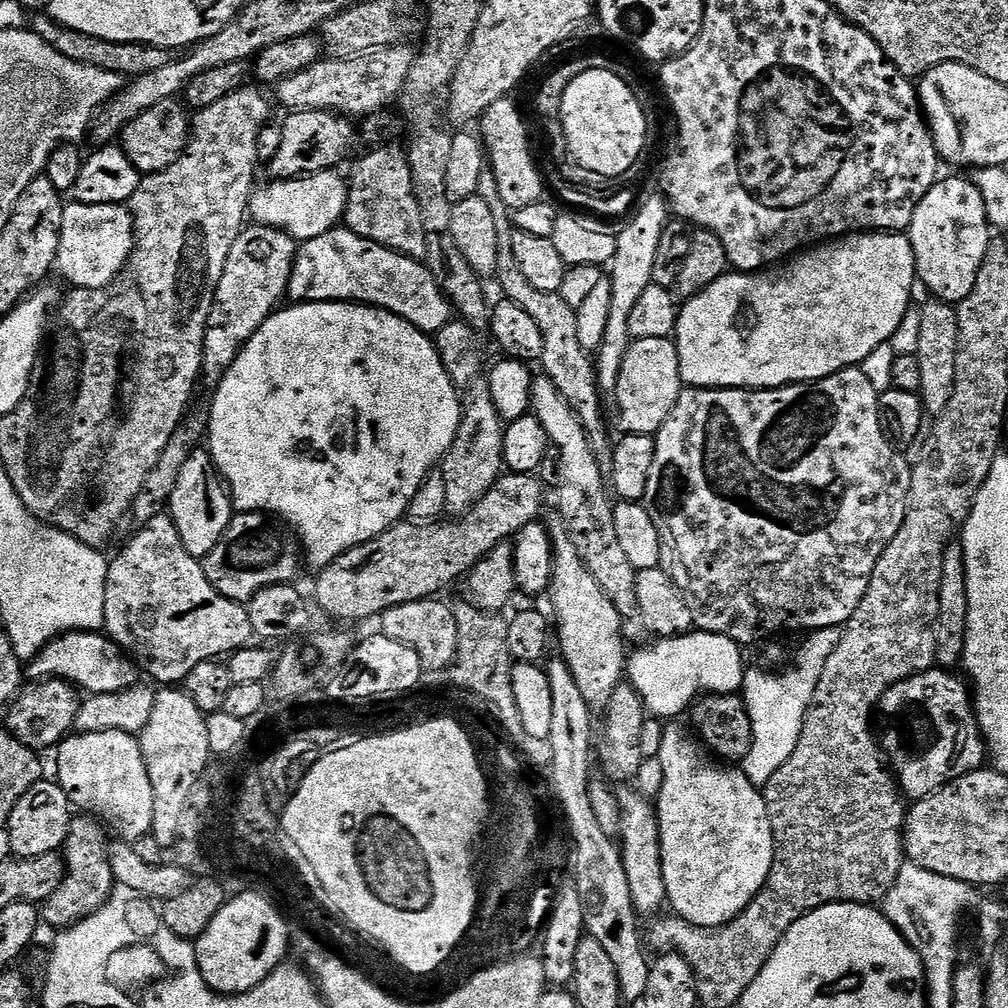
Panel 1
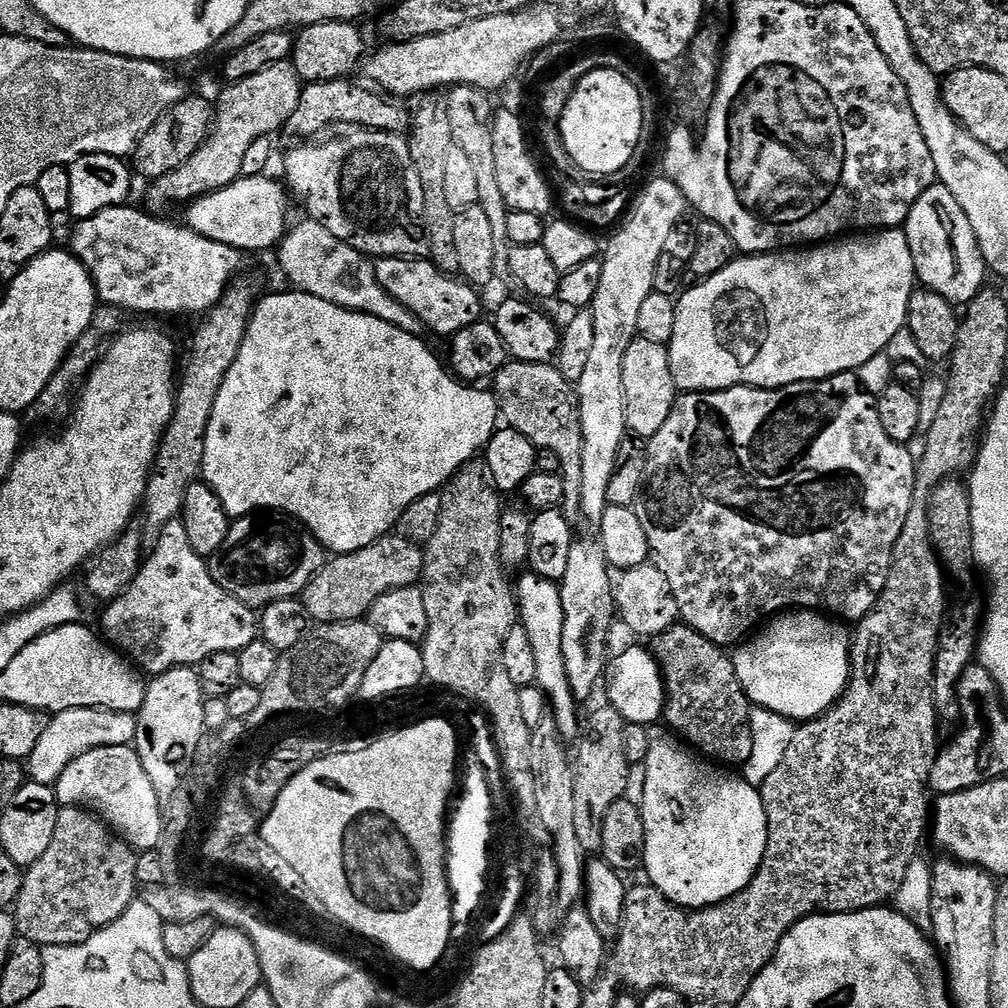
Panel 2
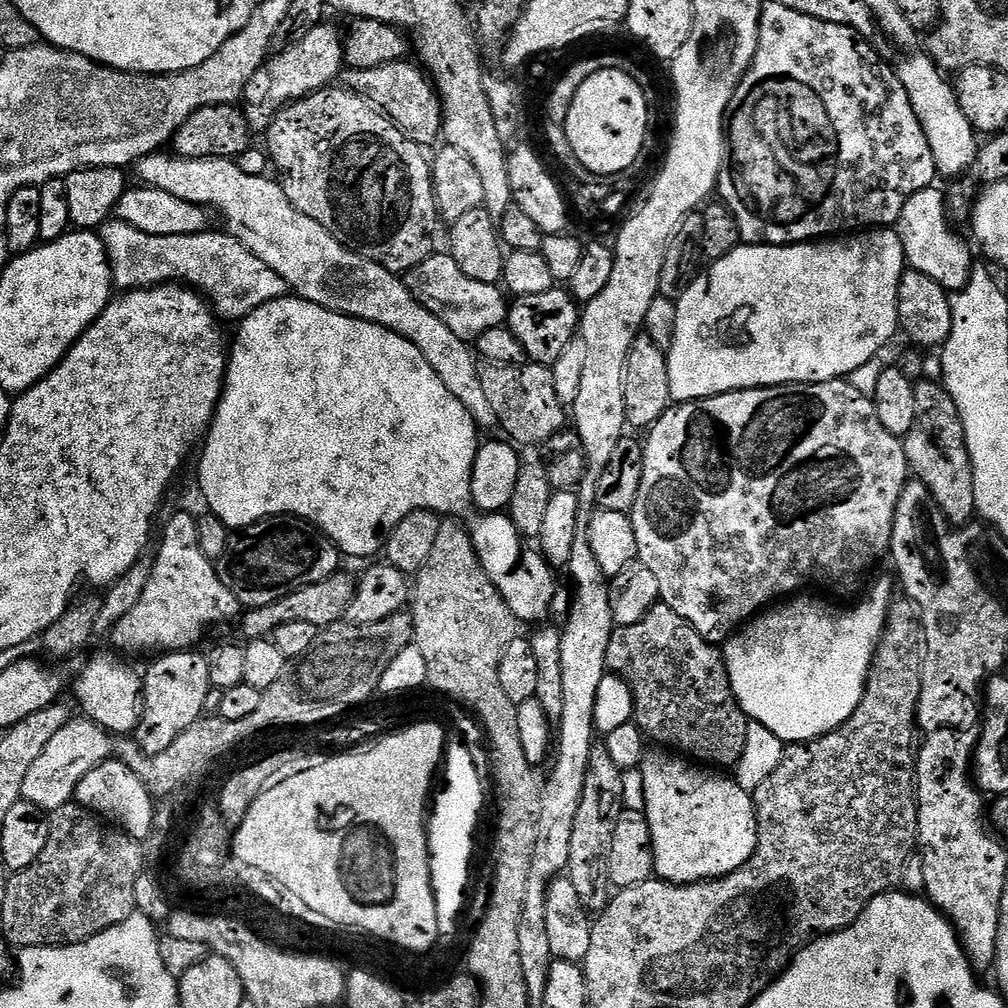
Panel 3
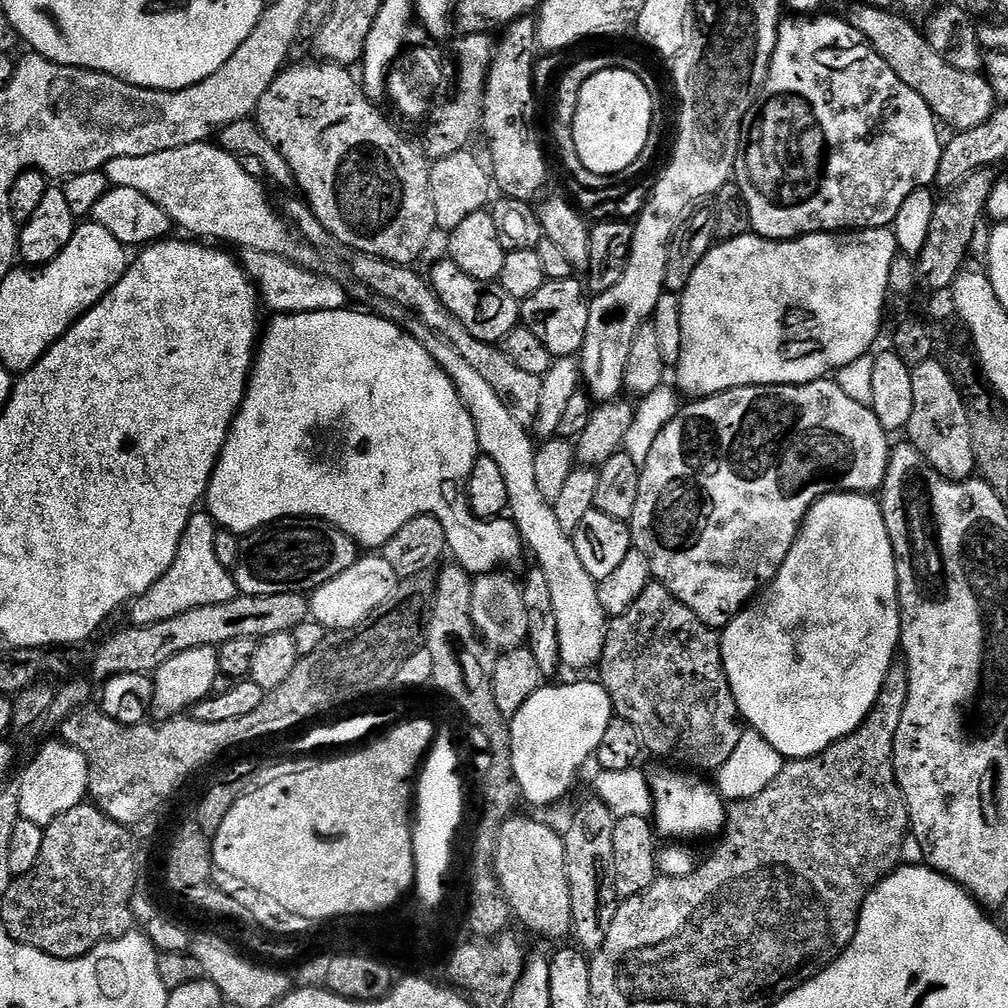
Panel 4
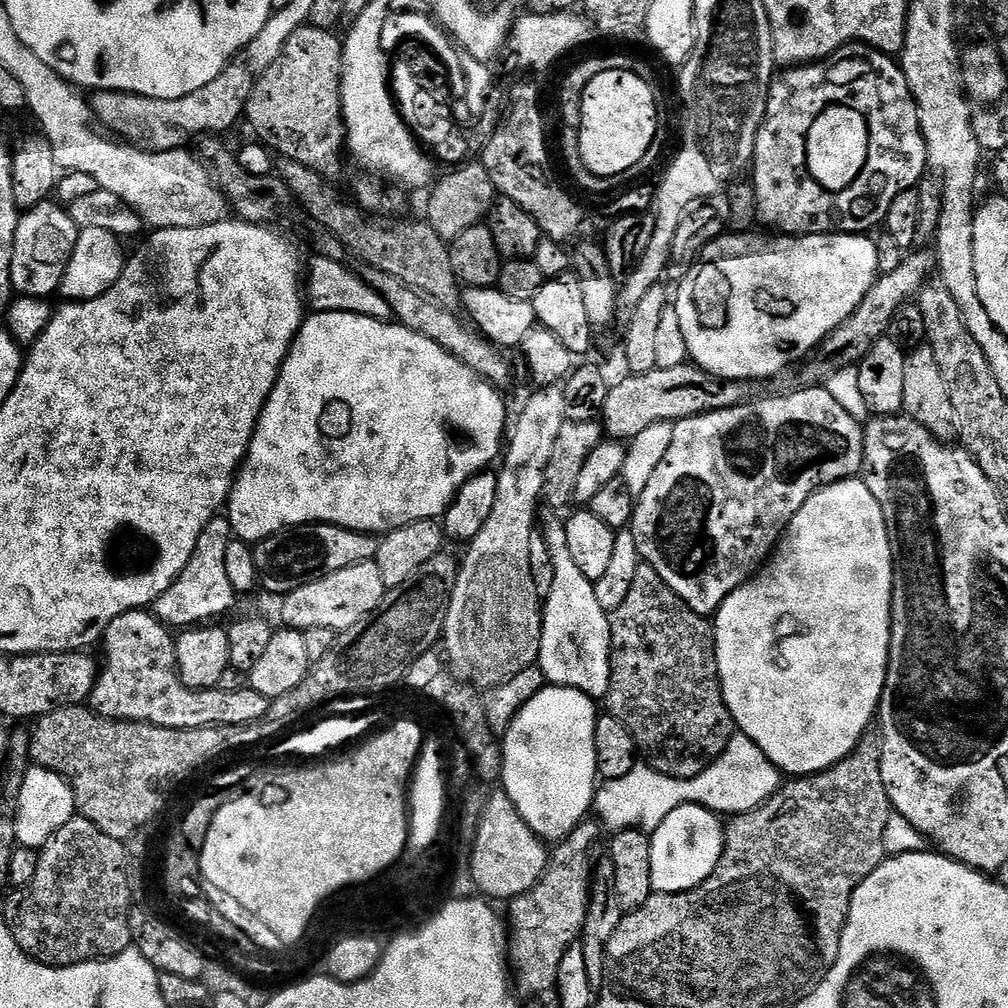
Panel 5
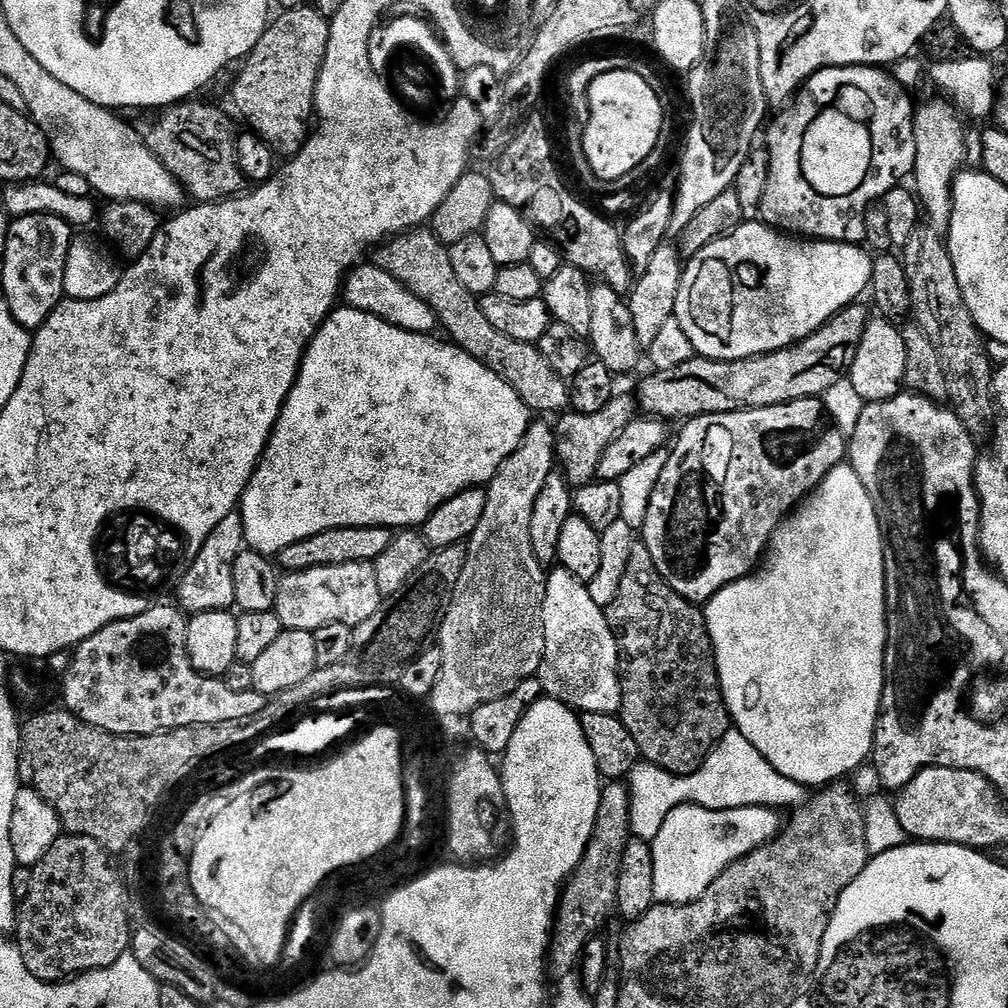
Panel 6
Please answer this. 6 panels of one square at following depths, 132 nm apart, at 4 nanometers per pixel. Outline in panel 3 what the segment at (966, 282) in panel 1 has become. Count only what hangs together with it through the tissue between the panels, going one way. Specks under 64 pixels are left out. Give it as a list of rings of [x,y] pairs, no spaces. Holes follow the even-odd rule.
[[[936,186],[923,188],[911,196],[906,206],[902,206],[902,214],[896,219],[894,227],[902,242],[907,267],[913,272],[926,274],[926,278],[934,278],[938,286],[955,294],[966,286],[974,271],[974,263],[967,242],[952,229],[953,221],[950,219],[945,193],[938,189]]]

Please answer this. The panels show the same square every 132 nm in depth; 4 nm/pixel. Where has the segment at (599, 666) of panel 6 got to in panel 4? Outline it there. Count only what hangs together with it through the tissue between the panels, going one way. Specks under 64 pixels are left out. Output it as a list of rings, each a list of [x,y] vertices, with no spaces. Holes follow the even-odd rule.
[[[412,318],[406,324],[406,331],[413,336],[428,351],[430,358],[442,366],[442,370],[454,384],[454,390],[458,390],[458,398],[466,406],[470,418],[474,418],[474,430],[478,434],[478,446],[483,455],[494,458],[498,462],[498,467],[502,469],[502,475],[506,482],[506,498],[508,499],[508,512],[510,519],[515,524],[516,529],[520,531],[521,538],[524,539],[524,547],[529,553],[536,555],[535,563],[546,574],[546,582],[550,585],[550,595],[554,601],[554,618],[558,618],[558,650],[560,651],[560,662],[565,669],[567,668],[592,668],[595,669],[600,662],[600,655],[604,649],[604,634],[608,631],[608,620],[602,610],[602,602],[598,602],[598,590],[596,585],[598,581],[590,578],[589,572],[582,567],[582,562],[578,558],[578,550],[574,550],[571,535],[562,530],[558,523],[557,515],[552,509],[553,501],[545,500],[544,496],[538,490],[538,482],[534,482],[534,458],[536,457],[537,445],[532,444],[534,436],[529,429],[522,426],[522,422],[514,419],[514,414],[510,414],[510,409],[506,407],[506,402],[498,398],[498,393],[454,350],[454,346],[449,340],[444,340],[437,334],[431,332],[421,320]]]

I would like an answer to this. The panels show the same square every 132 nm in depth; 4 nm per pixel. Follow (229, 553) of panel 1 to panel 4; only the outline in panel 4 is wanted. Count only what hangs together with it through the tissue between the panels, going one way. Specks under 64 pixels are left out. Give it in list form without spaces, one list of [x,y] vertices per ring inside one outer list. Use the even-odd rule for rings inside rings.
[[[289,518],[267,524],[265,528],[256,528],[241,539],[238,550],[238,562],[230,569],[236,579],[236,590],[241,596],[265,596],[266,594],[290,594],[303,592],[311,594],[322,587],[330,578],[338,578],[342,570],[350,570],[358,558],[358,545],[342,530],[323,520],[308,518]]]

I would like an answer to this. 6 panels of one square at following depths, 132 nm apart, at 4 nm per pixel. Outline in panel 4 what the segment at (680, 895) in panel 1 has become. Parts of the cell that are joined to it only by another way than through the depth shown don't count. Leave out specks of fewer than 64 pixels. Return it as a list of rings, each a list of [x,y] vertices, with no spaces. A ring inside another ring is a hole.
[[[660,766],[653,772],[647,773],[648,788],[652,791],[652,810],[654,813],[654,827],[661,837],[669,836],[672,842],[692,842],[695,836],[719,837],[724,830],[726,819],[726,801],[711,783],[708,784],[703,775],[693,774],[688,770],[677,770],[672,766]]]

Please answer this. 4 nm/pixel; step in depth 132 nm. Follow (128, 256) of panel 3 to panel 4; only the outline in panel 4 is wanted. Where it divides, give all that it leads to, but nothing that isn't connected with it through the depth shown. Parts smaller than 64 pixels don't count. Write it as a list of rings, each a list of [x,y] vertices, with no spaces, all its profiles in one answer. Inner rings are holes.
[[[243,249],[242,263],[244,271],[256,285],[259,299],[269,313],[289,316],[290,314],[314,314],[322,310],[338,310],[349,307],[348,292],[339,288],[328,276],[323,276],[320,270],[303,268],[293,260],[284,256],[266,254],[262,250]]]

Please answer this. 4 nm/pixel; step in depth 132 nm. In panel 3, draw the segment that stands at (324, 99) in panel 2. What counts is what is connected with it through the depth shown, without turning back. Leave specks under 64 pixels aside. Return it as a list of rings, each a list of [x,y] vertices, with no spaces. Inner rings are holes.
[[[408,58],[390,61],[389,64],[375,66],[374,69],[345,70],[340,73],[339,83],[351,92],[359,92],[380,109],[397,128],[421,146],[429,146],[439,141],[444,126],[444,111],[440,105],[440,93],[436,85],[426,75],[423,67],[411,64]]]

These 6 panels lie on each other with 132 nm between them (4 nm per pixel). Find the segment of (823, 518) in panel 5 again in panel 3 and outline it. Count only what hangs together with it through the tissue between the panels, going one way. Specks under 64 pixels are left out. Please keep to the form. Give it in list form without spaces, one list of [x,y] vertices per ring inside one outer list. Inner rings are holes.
[[[880,580],[869,590],[868,597],[861,604],[844,608],[841,612],[831,612],[816,600],[796,599],[800,598],[789,599],[784,609],[773,607],[757,615],[751,623],[729,636],[722,648],[736,701],[749,721],[766,726],[766,730],[778,734],[785,745],[802,744],[825,736],[854,714],[864,696],[868,671],[876,654],[876,643],[888,621],[888,609],[894,593],[890,581]]]

